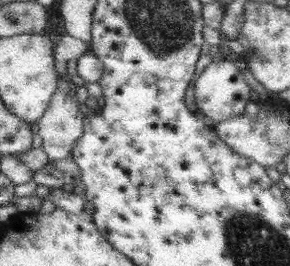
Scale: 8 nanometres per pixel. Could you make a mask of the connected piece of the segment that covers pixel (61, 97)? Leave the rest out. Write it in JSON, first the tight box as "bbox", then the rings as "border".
{"bbox":[38,74,89,162],"border":[[[59,74],[57,93],[53,96],[53,101],[49,104],[48,111],[39,120],[38,135],[42,138],[41,147],[53,162],[67,159],[67,157],[71,158],[73,147],[77,146],[77,142],[84,135],[84,125],[89,114],[85,106],[76,98],[76,89],[78,87],[67,74]]]}

